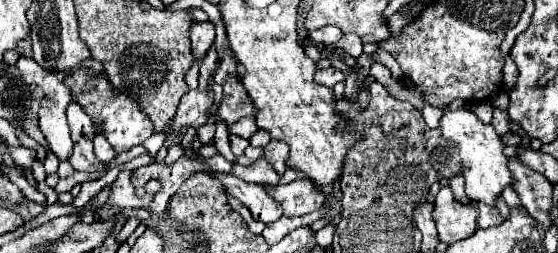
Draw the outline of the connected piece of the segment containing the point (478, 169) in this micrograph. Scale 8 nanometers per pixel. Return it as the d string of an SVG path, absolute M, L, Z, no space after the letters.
M446 109L442 121L440 121L440 131L446 139L456 141L460 149L460 159L464 165L464 179L466 179L466 195L472 201L480 201L486 205L496 205L496 197L506 189L514 185L514 177L510 175L508 169L508 157L504 155L504 141L502 137L494 131L492 125L482 123L472 111L468 109L456 109L450 111Z

